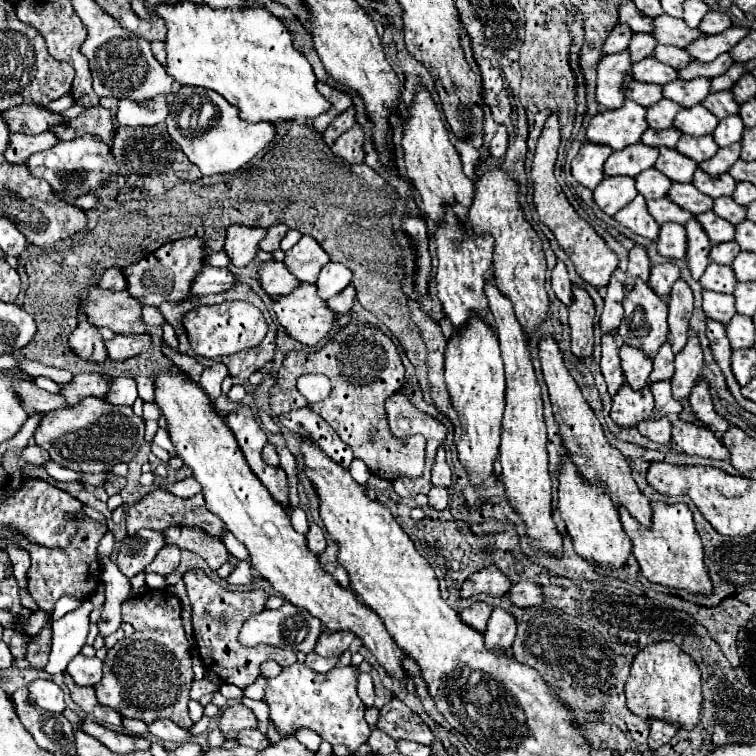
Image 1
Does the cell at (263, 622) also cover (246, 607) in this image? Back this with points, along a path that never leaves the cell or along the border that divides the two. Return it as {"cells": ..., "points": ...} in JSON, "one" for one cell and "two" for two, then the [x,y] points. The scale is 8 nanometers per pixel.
{"cells":"two","points":[[267,608],[261,613],[252,615],[243,624],[239,634],[240,643],[246,647],[266,644],[293,649],[298,652]]}

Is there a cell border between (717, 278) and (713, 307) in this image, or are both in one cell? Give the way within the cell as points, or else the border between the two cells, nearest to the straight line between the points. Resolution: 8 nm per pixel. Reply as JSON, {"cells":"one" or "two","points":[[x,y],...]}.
{"cells":"two","points":[[703,289],[715,291],[718,293],[735,294]]}

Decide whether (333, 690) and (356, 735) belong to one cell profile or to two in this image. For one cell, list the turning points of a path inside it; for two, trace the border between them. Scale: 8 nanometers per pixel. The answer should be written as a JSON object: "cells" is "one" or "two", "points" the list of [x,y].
{"cells":"one","points":[[342,713]]}

